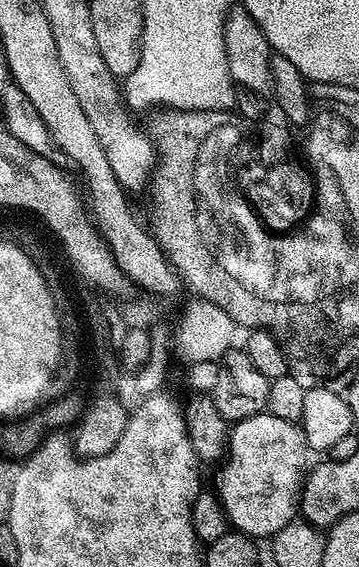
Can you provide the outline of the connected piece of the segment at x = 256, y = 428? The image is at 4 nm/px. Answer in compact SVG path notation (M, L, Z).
M266 410L234 421L225 451L227 465L220 470L219 481L213 486L228 525L252 538L272 538L288 526L301 508L307 456L309 449L299 424L285 422L285 418L272 416Z

